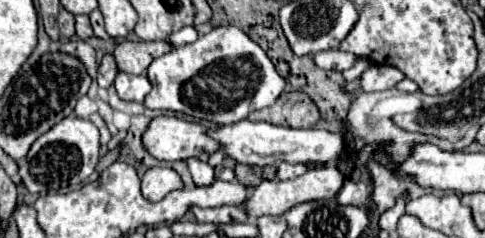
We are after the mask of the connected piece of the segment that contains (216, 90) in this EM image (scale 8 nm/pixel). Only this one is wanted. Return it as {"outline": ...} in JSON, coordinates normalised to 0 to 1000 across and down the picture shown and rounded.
{"outline":[[[487,109],[441,118],[404,176],[367,193],[313,252],[305,328],[313,378],[297,420],[301,454],[379,471],[445,521],[482,521],[503,504],[520,462],[561,445],[590,370],[586,328],[548,218]]]}

